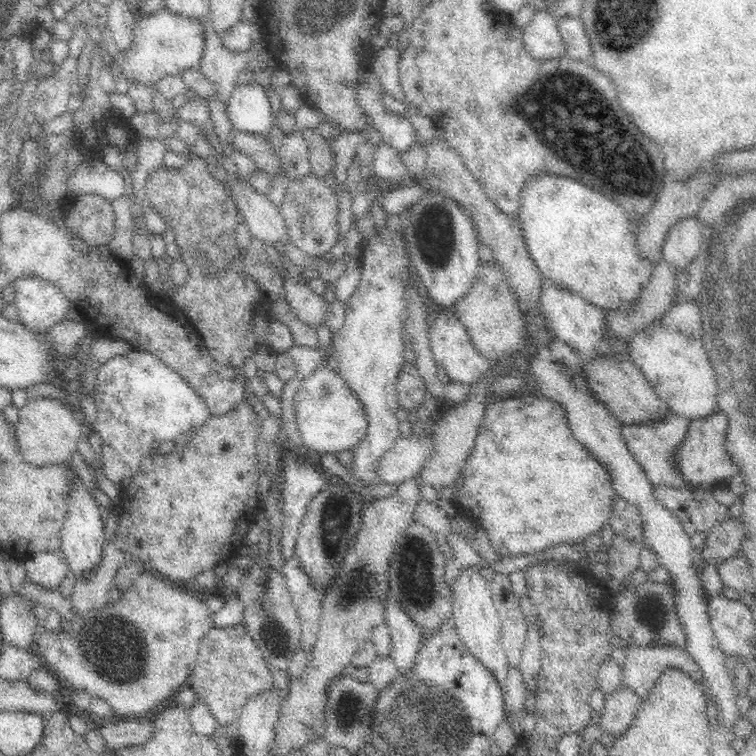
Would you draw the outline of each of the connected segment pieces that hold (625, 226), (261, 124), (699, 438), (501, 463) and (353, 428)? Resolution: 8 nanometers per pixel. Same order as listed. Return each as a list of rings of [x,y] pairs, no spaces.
[[[542,174],[530,180],[522,192],[520,203],[522,206],[518,217],[522,221],[522,233],[528,253],[538,265],[543,277],[549,280],[554,288],[579,296],[584,302],[599,308],[605,315],[620,312],[628,315],[630,310],[636,308],[642,292],[654,276],[657,264],[640,253],[636,228],[619,204],[572,178],[551,174]]]
[[[256,81],[243,82],[235,88],[226,108],[226,114],[235,129],[248,134],[263,135],[275,124],[267,89],[268,87]]]
[[[722,411],[704,418],[704,420],[696,420],[690,422],[688,428],[688,436],[680,448],[679,468],[683,472],[684,480],[694,482],[696,485],[711,487],[716,482],[733,481],[734,478],[741,477],[741,466],[739,466],[730,455],[728,455],[728,447],[726,447],[726,438],[728,438],[728,430],[730,423],[728,417]]]
[[[526,395],[522,398],[497,398],[490,402],[484,410],[482,422],[476,431],[472,450],[466,457],[464,468],[459,478],[453,483],[454,497],[451,499],[458,516],[473,518],[477,522],[477,528],[485,533],[487,543],[493,550],[493,559],[502,559],[506,556],[528,556],[528,554],[542,554],[543,551],[554,546],[570,544],[570,542],[583,542],[589,536],[596,535],[601,528],[608,523],[611,509],[611,500],[615,496],[611,487],[610,477],[604,471],[604,467],[594,460],[589,452],[573,437],[567,425],[564,413],[556,403],[544,399],[542,396]]]
[[[323,365],[312,374],[298,381],[298,384],[293,408],[295,412],[294,422],[301,434],[301,444],[304,444],[308,450],[319,454],[350,450],[353,446],[356,446],[366,432],[364,413],[358,399],[354,397],[354,394],[350,393],[350,389],[344,385],[344,380],[337,375],[337,372],[331,372],[328,366]]]

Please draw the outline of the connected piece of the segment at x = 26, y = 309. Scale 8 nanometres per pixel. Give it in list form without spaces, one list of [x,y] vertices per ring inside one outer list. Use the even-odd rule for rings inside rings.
[[[26,277],[11,286],[15,290],[14,306],[18,318],[29,330],[50,331],[67,319],[72,306],[55,284]]]

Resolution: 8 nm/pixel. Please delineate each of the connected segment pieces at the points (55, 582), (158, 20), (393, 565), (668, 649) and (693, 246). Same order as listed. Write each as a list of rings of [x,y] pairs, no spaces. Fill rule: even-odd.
[[[61,549],[54,552],[42,551],[38,554],[32,554],[29,559],[24,559],[24,567],[26,567],[26,573],[28,578],[32,582],[38,582],[39,585],[56,588],[63,580],[69,571],[69,564],[66,555]]]
[[[168,8],[136,20],[132,50],[119,54],[118,63],[126,79],[132,84],[136,79],[150,86],[168,75],[180,75],[184,70],[199,68],[204,56],[206,27],[197,18],[178,14]]]
[[[411,522],[397,538],[390,562],[389,596],[401,606],[408,619],[412,619],[423,638],[432,638],[442,626],[453,621],[452,585],[445,582],[444,576],[448,563],[445,546],[440,543],[436,533],[420,522]]]
[[[630,644],[626,647],[626,660],[625,667],[622,672],[622,684],[628,685],[634,689],[634,692],[641,698],[646,699],[650,690],[654,688],[658,678],[673,668],[682,674],[685,674],[690,680],[697,682],[700,686],[704,687],[705,678],[700,667],[694,662],[694,659],[684,650],[684,647],[678,645],[639,645]]]
[[[698,217],[682,219],[669,230],[662,252],[670,266],[680,271],[698,256],[703,245],[705,224]]]

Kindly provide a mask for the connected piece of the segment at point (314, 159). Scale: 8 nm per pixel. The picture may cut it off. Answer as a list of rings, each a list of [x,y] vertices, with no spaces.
[[[315,130],[303,132],[308,148],[310,172],[317,177],[325,179],[332,173],[335,163],[335,154],[331,146],[331,139],[323,136]]]

